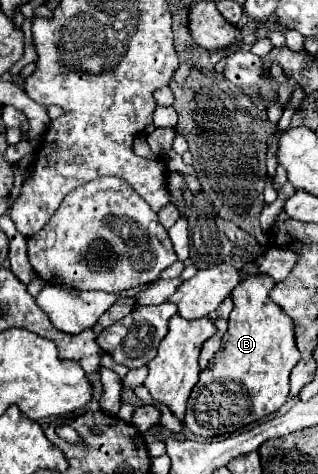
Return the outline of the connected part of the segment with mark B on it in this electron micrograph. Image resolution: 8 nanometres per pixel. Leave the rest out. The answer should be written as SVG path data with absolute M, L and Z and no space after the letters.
M244 276L234 288L234 310L230 312L222 350L210 360L186 404L184 424L192 434L202 438L232 434L276 412L288 400L288 378L300 360L300 352L296 348L292 320L270 300L274 286L276 282L268 280L268 276Z

